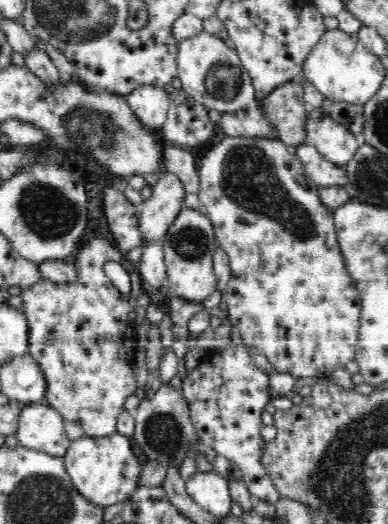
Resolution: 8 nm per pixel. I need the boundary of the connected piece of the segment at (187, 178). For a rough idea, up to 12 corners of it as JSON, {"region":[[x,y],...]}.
{"region":[[163,142],[162,167],[187,193],[200,181],[194,149]]}

